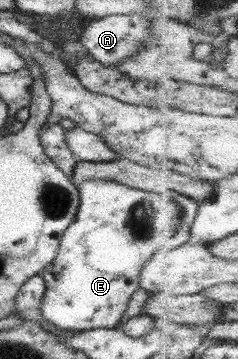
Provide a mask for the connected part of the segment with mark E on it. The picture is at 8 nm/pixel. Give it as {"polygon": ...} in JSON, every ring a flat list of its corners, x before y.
{"polygon":[[87,180,79,182,76,187,78,191,79,207,77,213,74,215,73,221,65,228,63,236,59,242,58,253,55,258,38,274,44,282,44,294,40,306,40,315,44,325,48,324,63,331,87,331,88,329,111,329,121,320,128,307,128,302,131,294,138,289,138,278,143,265,152,257,155,251,162,251,163,249,176,249,181,245,185,245,191,241,191,226,195,223,197,212,200,209,200,202,187,194,181,192,163,192,153,193,146,192,139,189,133,189,131,186,119,184,119,182,109,180]]}

